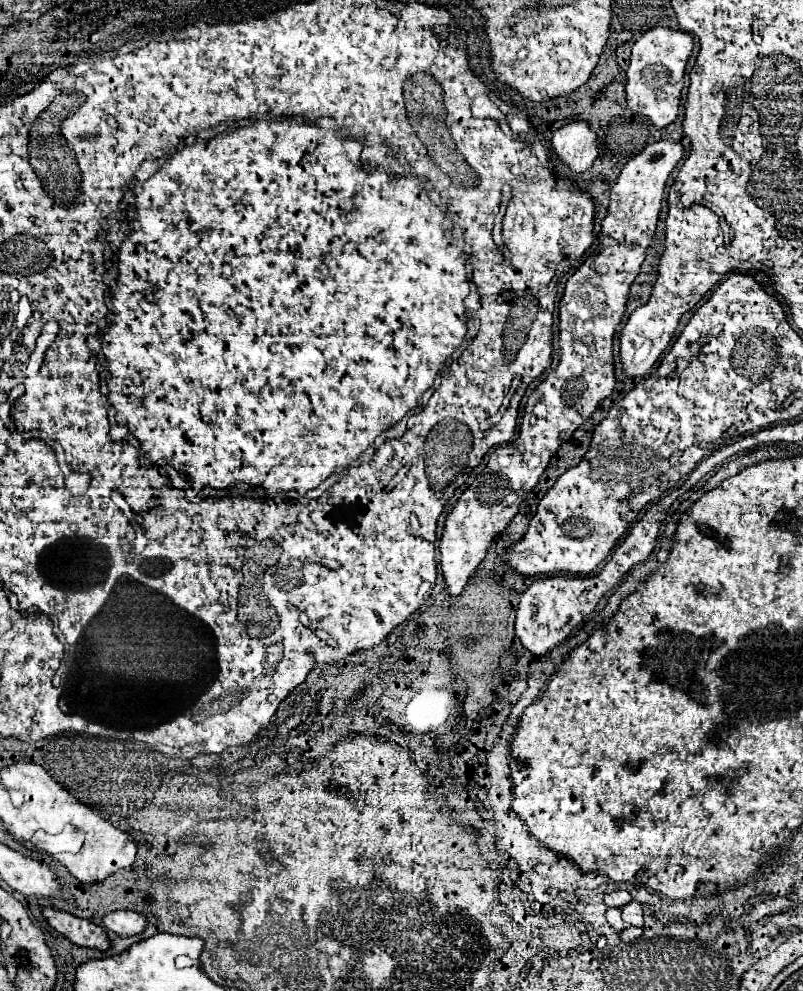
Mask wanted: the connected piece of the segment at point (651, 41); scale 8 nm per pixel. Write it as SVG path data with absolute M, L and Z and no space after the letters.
M651 28L635 44L631 54L631 64L627 70L627 106L649 118L655 128L665 128L675 122L681 104L683 76L689 54L693 50L693 36L689 32L671 28Z

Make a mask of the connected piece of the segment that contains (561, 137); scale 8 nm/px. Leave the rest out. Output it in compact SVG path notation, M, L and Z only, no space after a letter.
M583 120L561 126L553 136L553 148L559 158L575 172L589 170L599 154L597 134Z

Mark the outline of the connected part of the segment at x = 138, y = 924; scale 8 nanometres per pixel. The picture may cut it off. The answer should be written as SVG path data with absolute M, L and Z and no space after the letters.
M117 910L117 912L109 912L103 918L103 924L111 932L117 932L119 936L135 936L135 934L145 932L147 918L143 914L137 914L131 910Z

